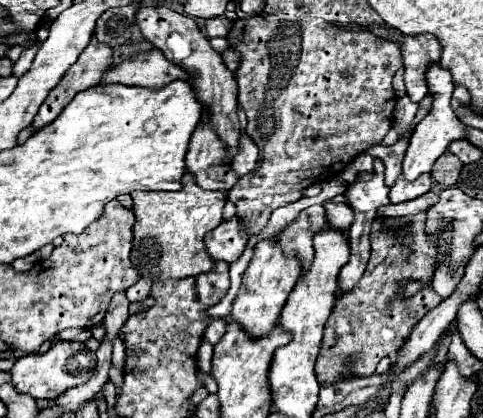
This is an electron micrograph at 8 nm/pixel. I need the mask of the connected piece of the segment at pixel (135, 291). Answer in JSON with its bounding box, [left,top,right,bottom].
[126,279,152,303]

